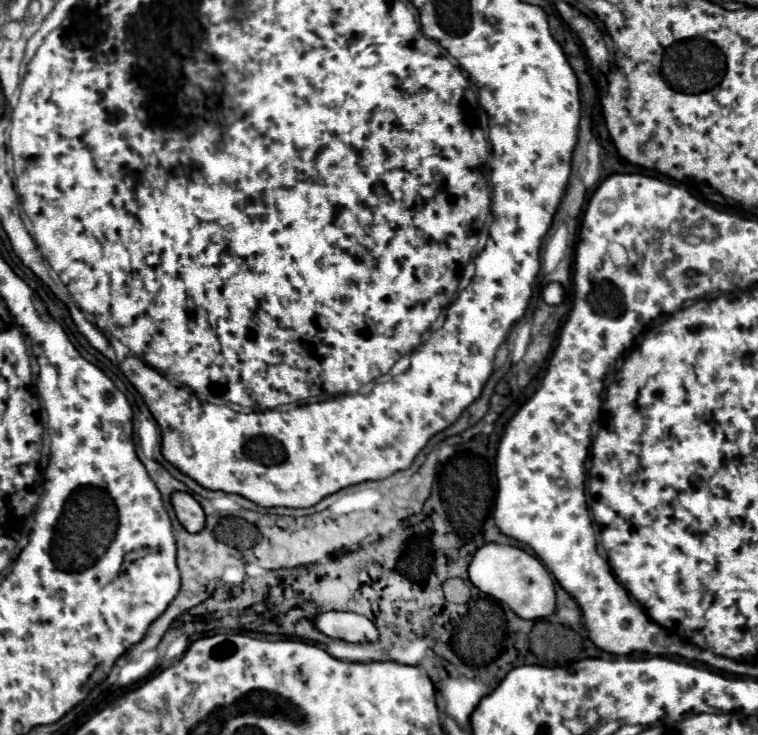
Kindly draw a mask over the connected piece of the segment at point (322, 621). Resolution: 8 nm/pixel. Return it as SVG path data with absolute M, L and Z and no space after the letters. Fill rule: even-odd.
M322 612L312 618L312 624L322 634L346 642L374 642L378 638L376 626L356 612Z

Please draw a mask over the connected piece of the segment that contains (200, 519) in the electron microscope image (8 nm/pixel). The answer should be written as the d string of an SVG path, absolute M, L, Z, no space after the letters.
M174 492L172 506L180 520L180 524L188 532L200 532L204 528L204 512L202 506L188 492Z

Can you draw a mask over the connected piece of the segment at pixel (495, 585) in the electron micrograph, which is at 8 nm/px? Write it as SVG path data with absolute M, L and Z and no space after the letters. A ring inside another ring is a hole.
M484 544L476 550L470 568L470 582L484 594L492 596L498 602L504 602L512 608L512 612L524 620L546 618L554 612L556 594L554 582L542 562L518 546L502 546L502 544Z

